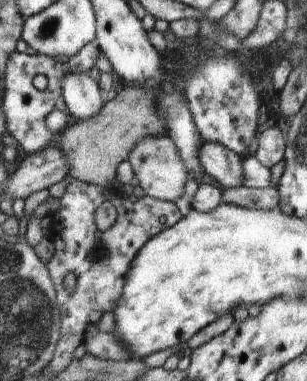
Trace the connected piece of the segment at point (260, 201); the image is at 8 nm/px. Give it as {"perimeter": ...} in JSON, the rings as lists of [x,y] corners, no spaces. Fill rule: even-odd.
{"perimeter":[[[234,186],[234,188],[224,188],[222,203],[252,210],[273,210],[278,207],[278,190],[276,187],[254,189]]]}

